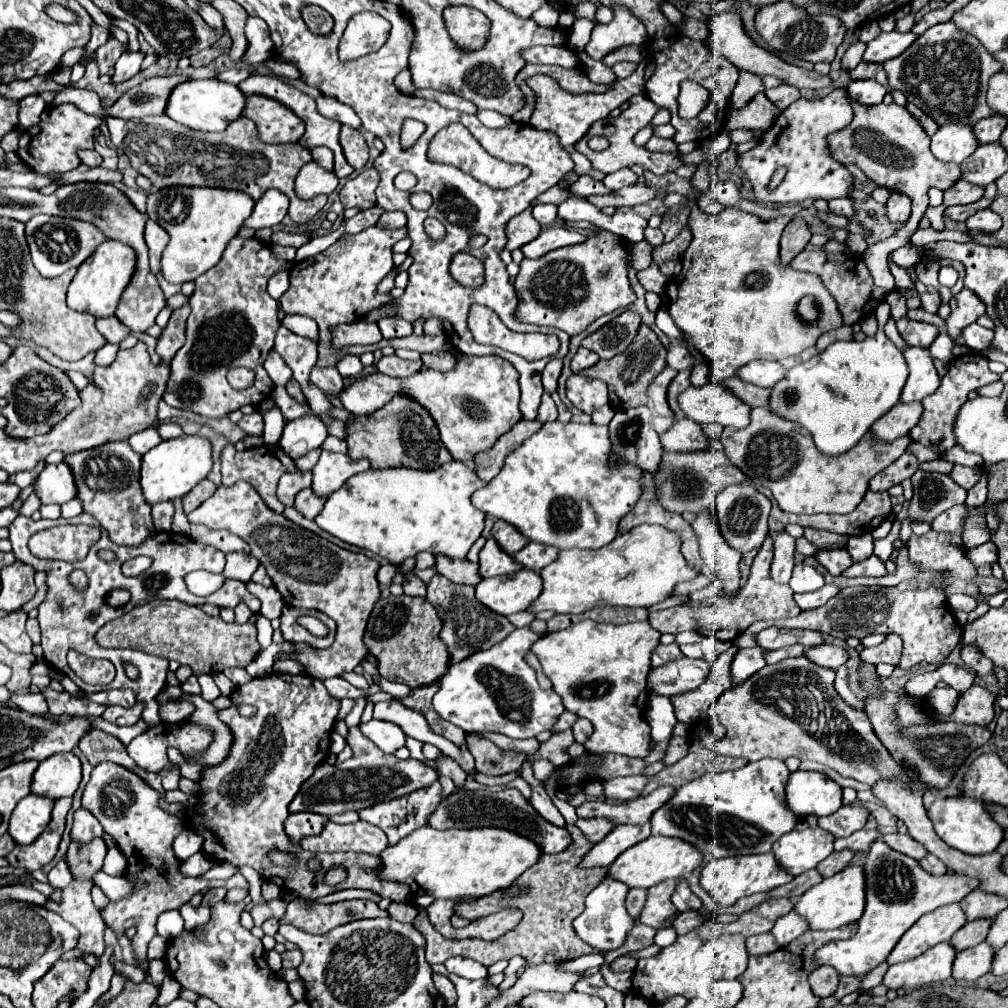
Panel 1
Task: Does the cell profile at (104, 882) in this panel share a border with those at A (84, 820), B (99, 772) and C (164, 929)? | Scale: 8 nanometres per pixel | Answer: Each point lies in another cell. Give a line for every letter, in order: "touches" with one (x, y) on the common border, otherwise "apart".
A: apart
B: touches (123, 896)
C: apart

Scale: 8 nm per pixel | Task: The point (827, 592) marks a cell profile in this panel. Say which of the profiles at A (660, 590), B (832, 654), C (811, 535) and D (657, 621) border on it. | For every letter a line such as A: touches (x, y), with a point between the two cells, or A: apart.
A: apart
B: apart
C: apart
D: touches (795, 602)

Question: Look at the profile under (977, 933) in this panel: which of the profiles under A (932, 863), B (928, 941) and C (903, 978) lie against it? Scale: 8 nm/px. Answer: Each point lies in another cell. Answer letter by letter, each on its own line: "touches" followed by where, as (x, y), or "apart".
A: apart
B: touches (957, 930)
C: touches (953, 946)

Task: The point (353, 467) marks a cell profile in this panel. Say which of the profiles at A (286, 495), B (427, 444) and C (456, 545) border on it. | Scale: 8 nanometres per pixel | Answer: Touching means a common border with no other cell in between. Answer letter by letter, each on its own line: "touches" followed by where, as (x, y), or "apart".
A: touches (311, 479)
B: touches (359, 458)
C: touches (347, 480)

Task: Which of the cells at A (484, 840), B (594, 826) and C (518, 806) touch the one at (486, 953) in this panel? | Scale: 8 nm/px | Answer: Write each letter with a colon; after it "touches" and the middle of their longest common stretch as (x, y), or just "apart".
A: touches (527, 868)
B: touches (583, 834)
C: touches (566, 847)

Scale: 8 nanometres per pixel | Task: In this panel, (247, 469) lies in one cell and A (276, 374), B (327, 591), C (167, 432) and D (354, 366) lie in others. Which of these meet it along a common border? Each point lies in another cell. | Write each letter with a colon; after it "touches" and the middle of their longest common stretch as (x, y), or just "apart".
A: apart
B: touches (257, 493)
C: apart
D: apart

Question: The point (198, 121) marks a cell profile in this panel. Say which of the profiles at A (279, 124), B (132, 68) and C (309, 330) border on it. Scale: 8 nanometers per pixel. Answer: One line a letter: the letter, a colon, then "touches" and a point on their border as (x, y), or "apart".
A: touches (246, 105)
B: apart
C: apart

